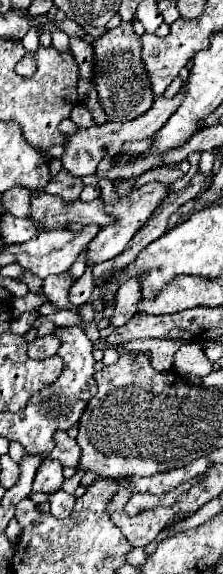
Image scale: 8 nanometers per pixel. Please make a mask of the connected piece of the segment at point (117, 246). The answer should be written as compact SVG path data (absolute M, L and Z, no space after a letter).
M100 178L100 190L102 190L102 200L104 200L104 208L110 216L116 218L116 224L112 226L104 226L98 236L88 244L86 248L86 266L94 266L94 264L100 264L100 262L106 262L106 260L112 260L114 256L118 256L126 246L128 242L132 240L132 236L138 232L138 228L150 218L150 214L158 208L158 204L166 198L166 184L162 182L150 182L138 190L132 190L130 194L118 194L116 188L112 186L111 180L108 178Z

